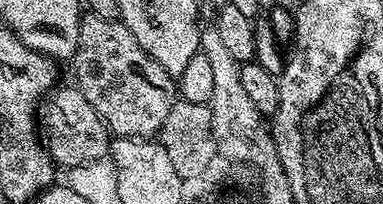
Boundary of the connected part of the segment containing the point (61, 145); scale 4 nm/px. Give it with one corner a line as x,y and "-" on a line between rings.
75,87
57,88
48,94
38,113
38,129
42,134
44,148
57,166
71,167
82,163
105,160
110,153
110,134
103,119
86,103
86,99

